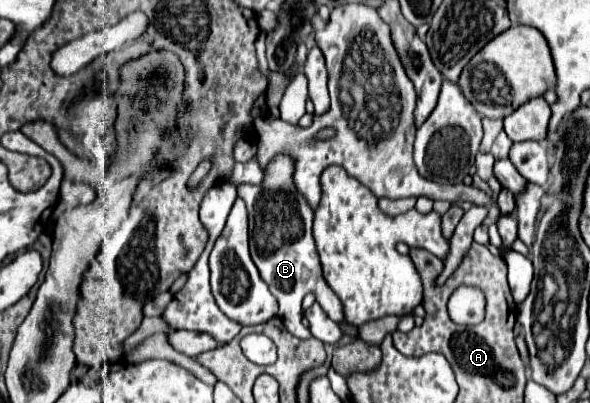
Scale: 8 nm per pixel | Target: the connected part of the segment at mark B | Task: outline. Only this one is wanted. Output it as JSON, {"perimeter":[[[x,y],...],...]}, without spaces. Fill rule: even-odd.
{"perimeter":[[[274,158],[268,172],[264,174],[266,178],[262,186],[254,186],[254,184],[238,186],[238,194],[240,198],[244,198],[250,216],[250,254],[254,264],[260,270],[260,276],[270,286],[272,294],[280,304],[278,316],[286,324],[286,330],[300,340],[308,340],[312,338],[312,332],[302,324],[304,294],[314,292],[316,302],[336,324],[346,324],[344,306],[322,278],[322,268],[312,238],[314,212],[292,186],[292,160]]]}

